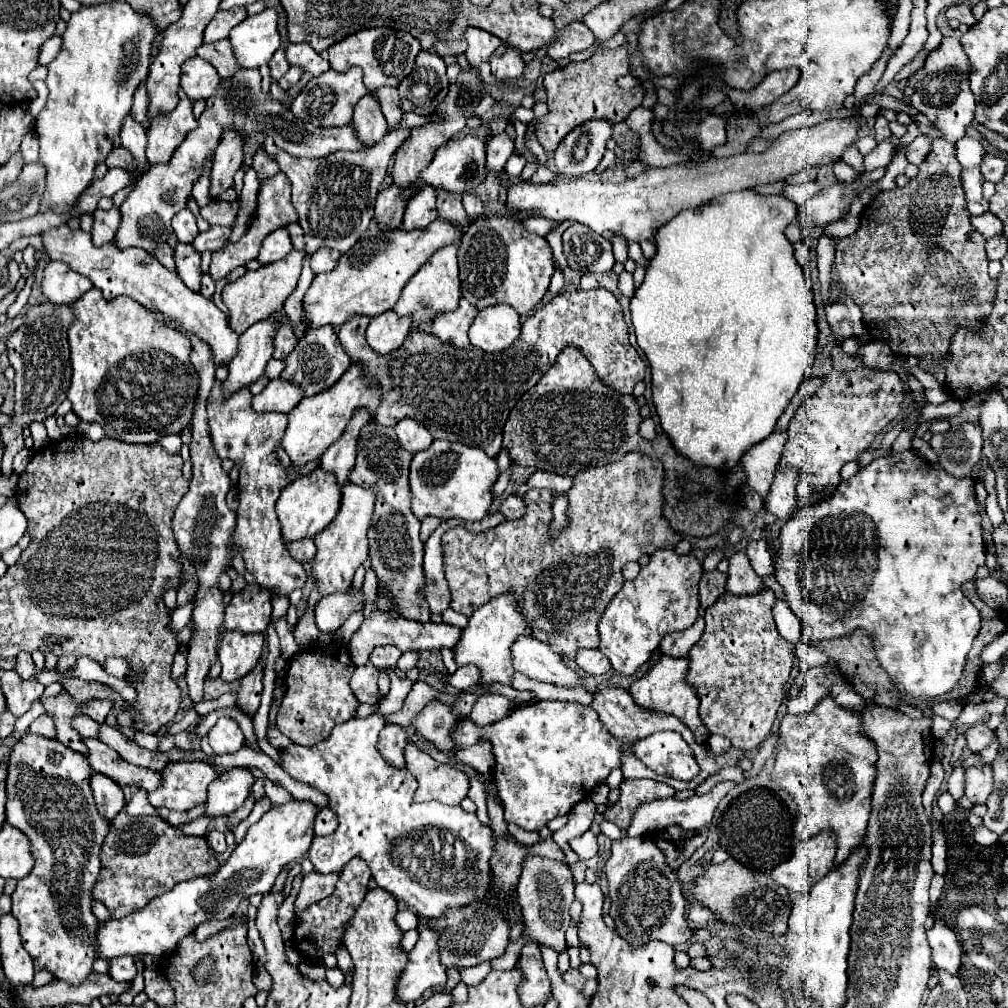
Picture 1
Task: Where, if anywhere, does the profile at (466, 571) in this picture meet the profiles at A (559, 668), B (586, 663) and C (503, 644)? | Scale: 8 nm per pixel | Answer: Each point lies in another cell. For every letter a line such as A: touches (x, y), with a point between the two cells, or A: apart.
A: touches (549, 646)
B: touches (584, 647)
C: touches (514, 601)

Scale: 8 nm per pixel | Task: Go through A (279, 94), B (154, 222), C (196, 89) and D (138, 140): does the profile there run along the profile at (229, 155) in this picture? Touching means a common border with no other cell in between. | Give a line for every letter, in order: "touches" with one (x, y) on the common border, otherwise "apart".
A: apart
B: touches (222, 138)
C: apart
D: apart

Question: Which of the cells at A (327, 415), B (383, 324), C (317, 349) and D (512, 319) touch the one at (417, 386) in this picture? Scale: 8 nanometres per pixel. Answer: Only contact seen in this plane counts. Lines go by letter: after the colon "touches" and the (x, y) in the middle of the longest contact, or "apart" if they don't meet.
A: touches (379, 395)
B: touches (374, 350)
C: touches (341, 345)
D: touches (499, 351)

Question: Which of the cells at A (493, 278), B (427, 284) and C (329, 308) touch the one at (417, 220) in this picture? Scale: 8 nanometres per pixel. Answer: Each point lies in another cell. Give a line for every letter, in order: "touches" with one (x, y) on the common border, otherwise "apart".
A: apart
B: apart
C: touches (418, 229)

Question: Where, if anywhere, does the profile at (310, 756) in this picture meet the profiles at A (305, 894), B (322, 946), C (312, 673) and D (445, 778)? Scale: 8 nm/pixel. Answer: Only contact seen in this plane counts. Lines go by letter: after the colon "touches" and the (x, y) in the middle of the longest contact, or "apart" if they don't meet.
A: touches (326, 873)
B: touches (363, 860)
C: touches (323, 739)
D: touches (428, 800)

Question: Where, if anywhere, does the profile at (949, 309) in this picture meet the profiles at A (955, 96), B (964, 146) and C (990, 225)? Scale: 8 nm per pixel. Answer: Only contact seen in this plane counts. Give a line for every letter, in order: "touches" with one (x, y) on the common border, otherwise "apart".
A: touches (948, 141)
B: touches (956, 157)
C: touches (975, 229)

